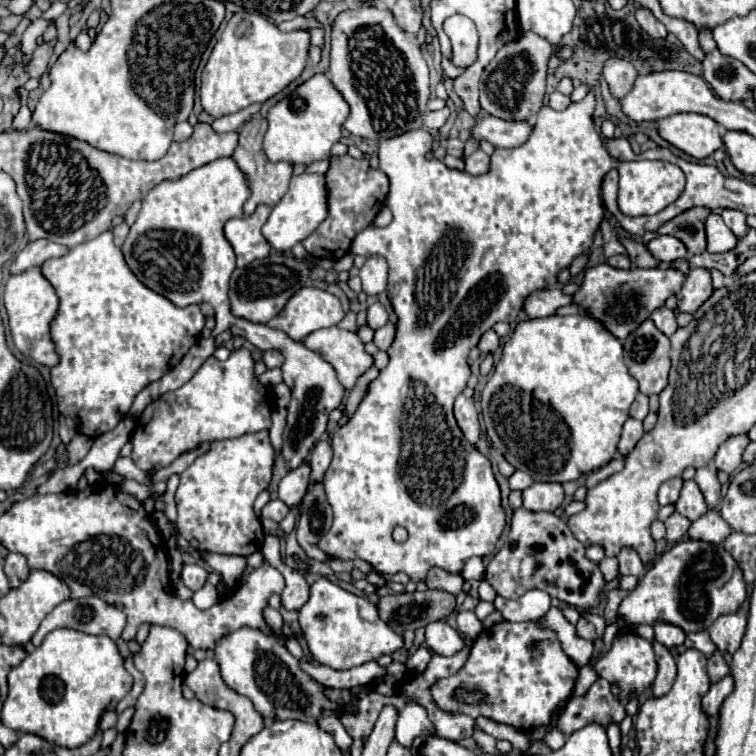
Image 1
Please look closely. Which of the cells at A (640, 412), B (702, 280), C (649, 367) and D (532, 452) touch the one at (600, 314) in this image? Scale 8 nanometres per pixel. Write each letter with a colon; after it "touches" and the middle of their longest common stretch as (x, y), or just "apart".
A: apart
B: touches (681, 286)
C: touches (635, 328)
D: touches (603, 326)

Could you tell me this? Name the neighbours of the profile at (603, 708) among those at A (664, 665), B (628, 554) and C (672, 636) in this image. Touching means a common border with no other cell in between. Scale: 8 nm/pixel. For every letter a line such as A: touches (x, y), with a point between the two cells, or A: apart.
A: apart
B: apart
C: apart

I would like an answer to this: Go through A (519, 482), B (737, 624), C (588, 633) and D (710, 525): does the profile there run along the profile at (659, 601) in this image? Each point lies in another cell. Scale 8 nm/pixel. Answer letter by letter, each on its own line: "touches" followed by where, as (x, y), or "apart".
A: apart
B: touches (722, 615)
C: apart
D: touches (704, 541)

